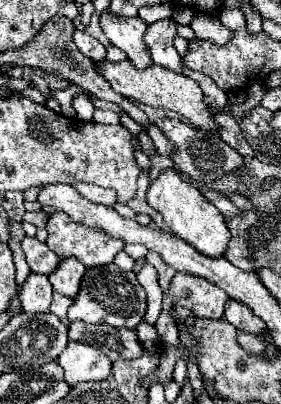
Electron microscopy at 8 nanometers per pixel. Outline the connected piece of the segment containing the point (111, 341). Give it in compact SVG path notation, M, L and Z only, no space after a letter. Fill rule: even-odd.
M72 322L68 324L68 338L90 344L110 356L110 360L132 360L144 354L144 346L140 344L138 336L130 328L112 328L106 324L86 324L86 322Z

